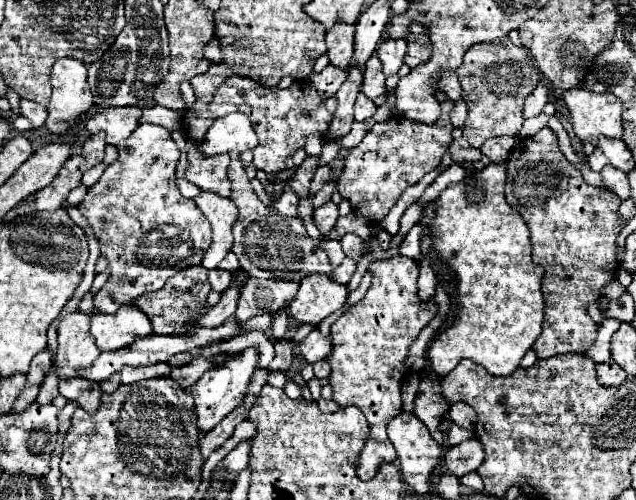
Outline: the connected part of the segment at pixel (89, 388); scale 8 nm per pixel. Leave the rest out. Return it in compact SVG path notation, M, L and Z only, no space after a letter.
M74 379L74 381L60 381L60 395L68 401L78 403L82 409L96 413L100 405L100 385L88 379Z

